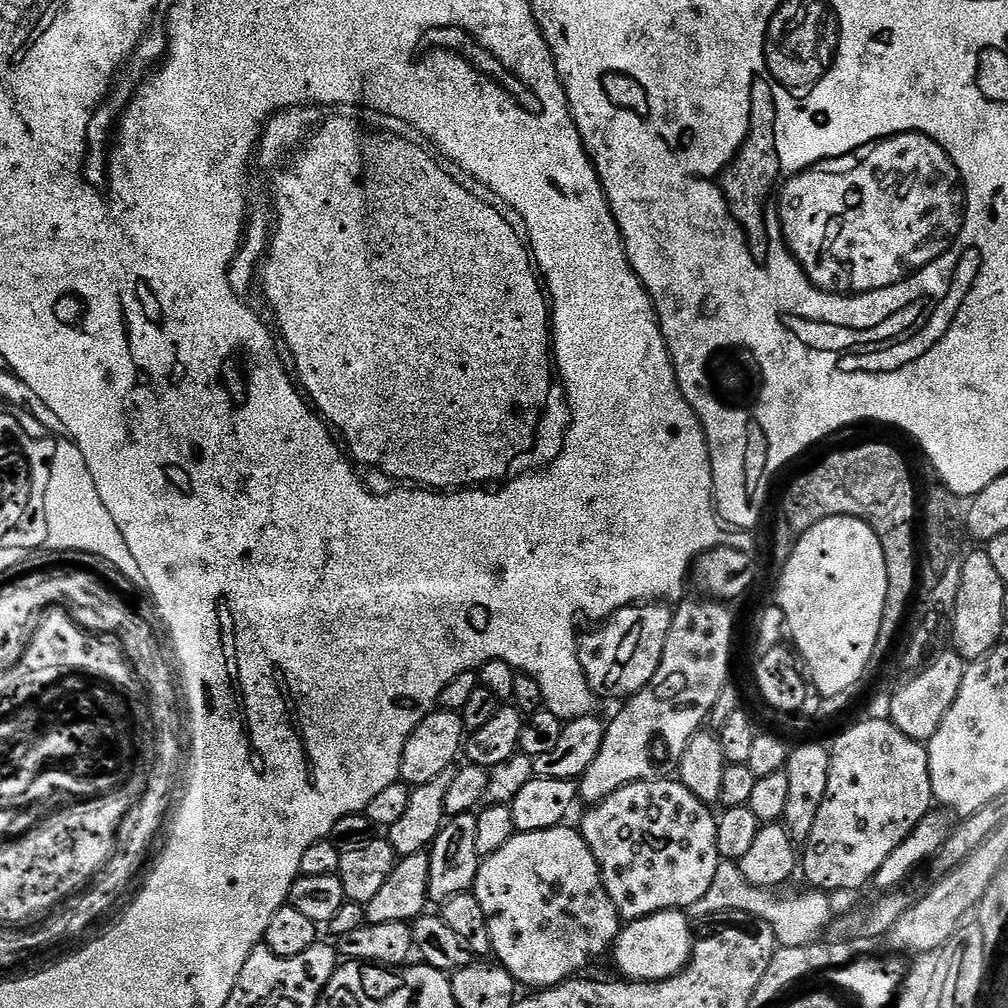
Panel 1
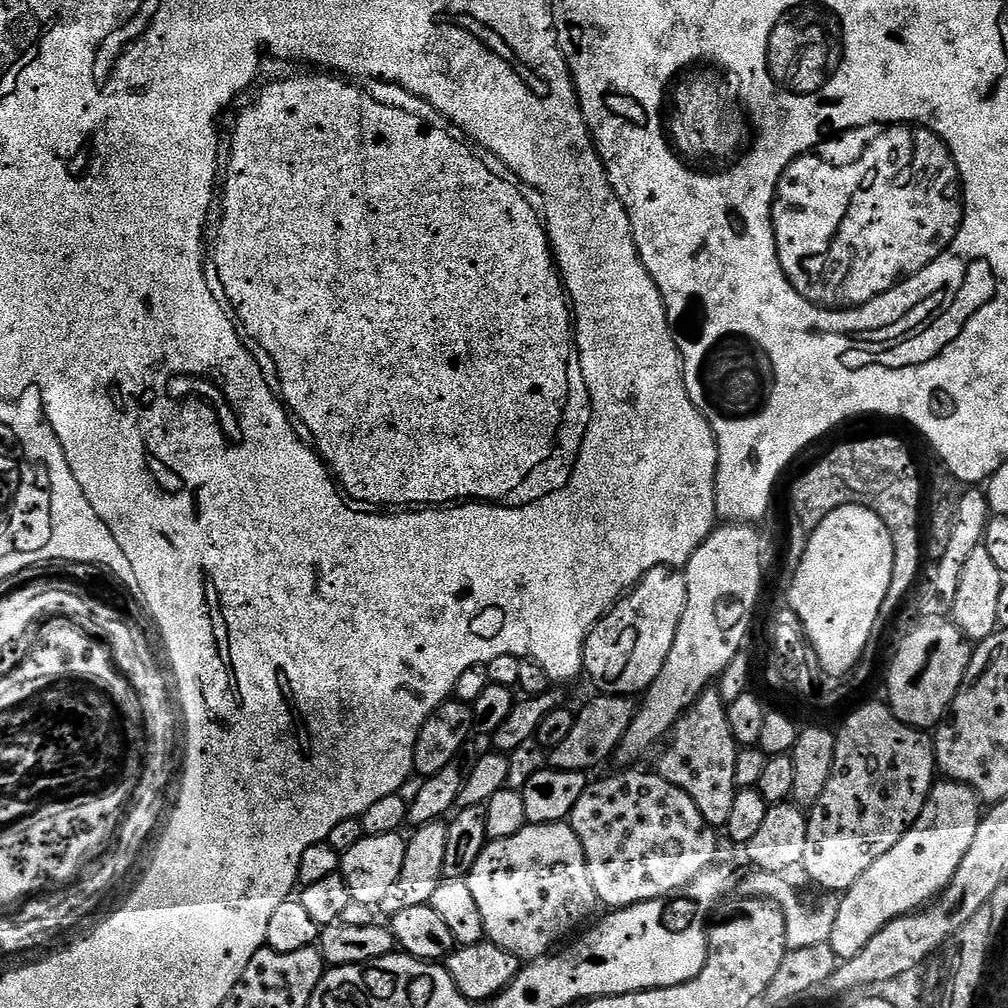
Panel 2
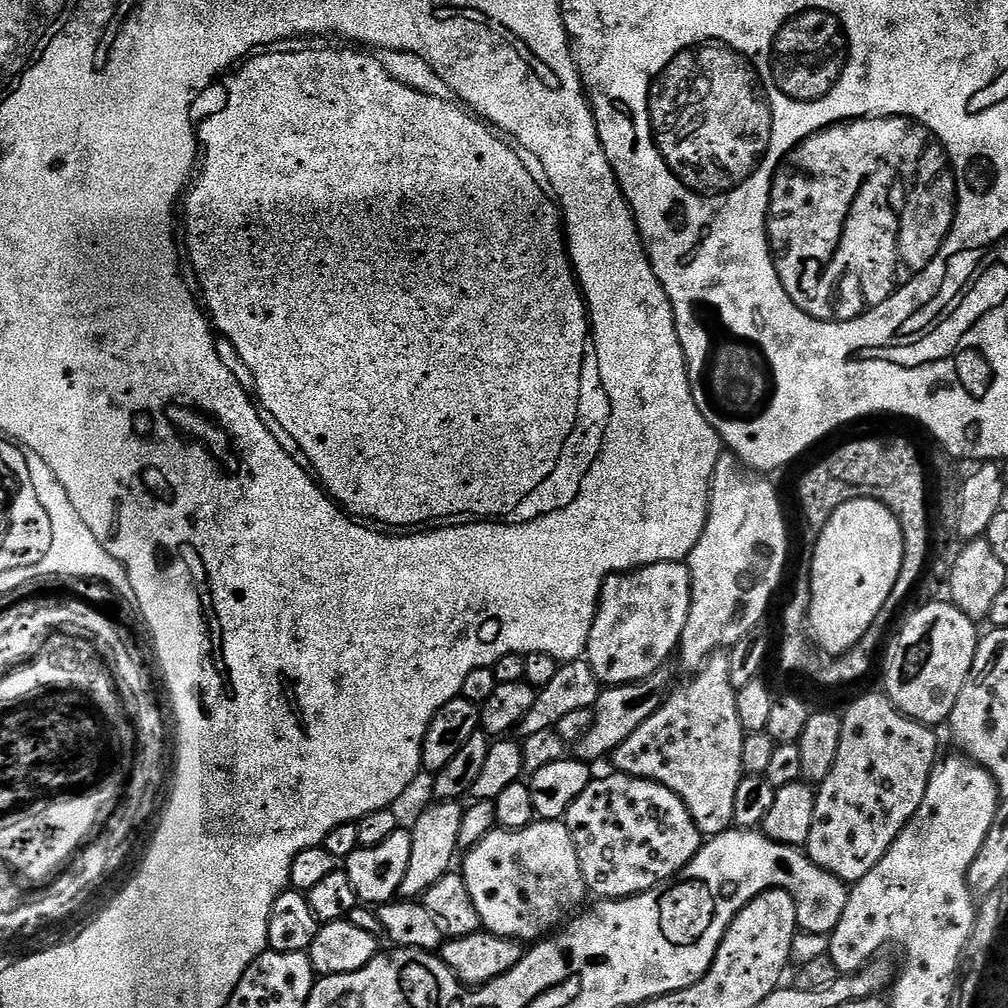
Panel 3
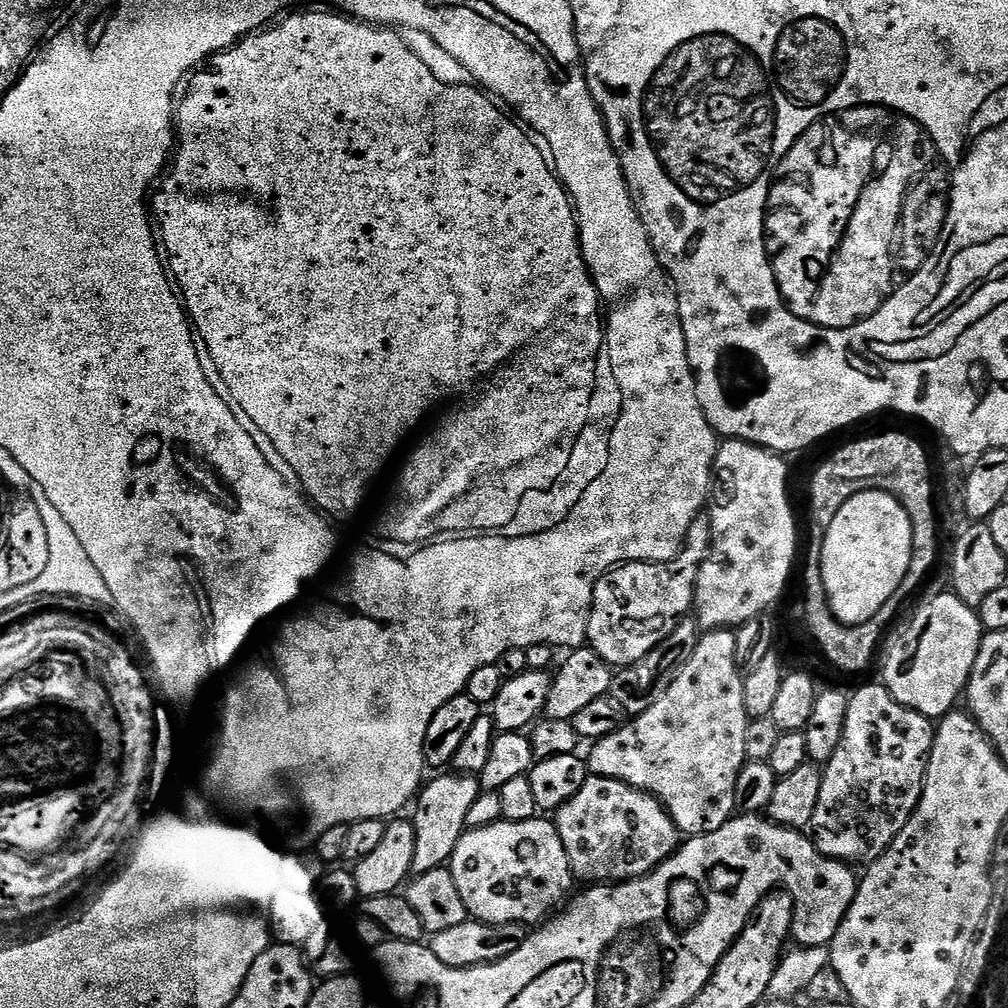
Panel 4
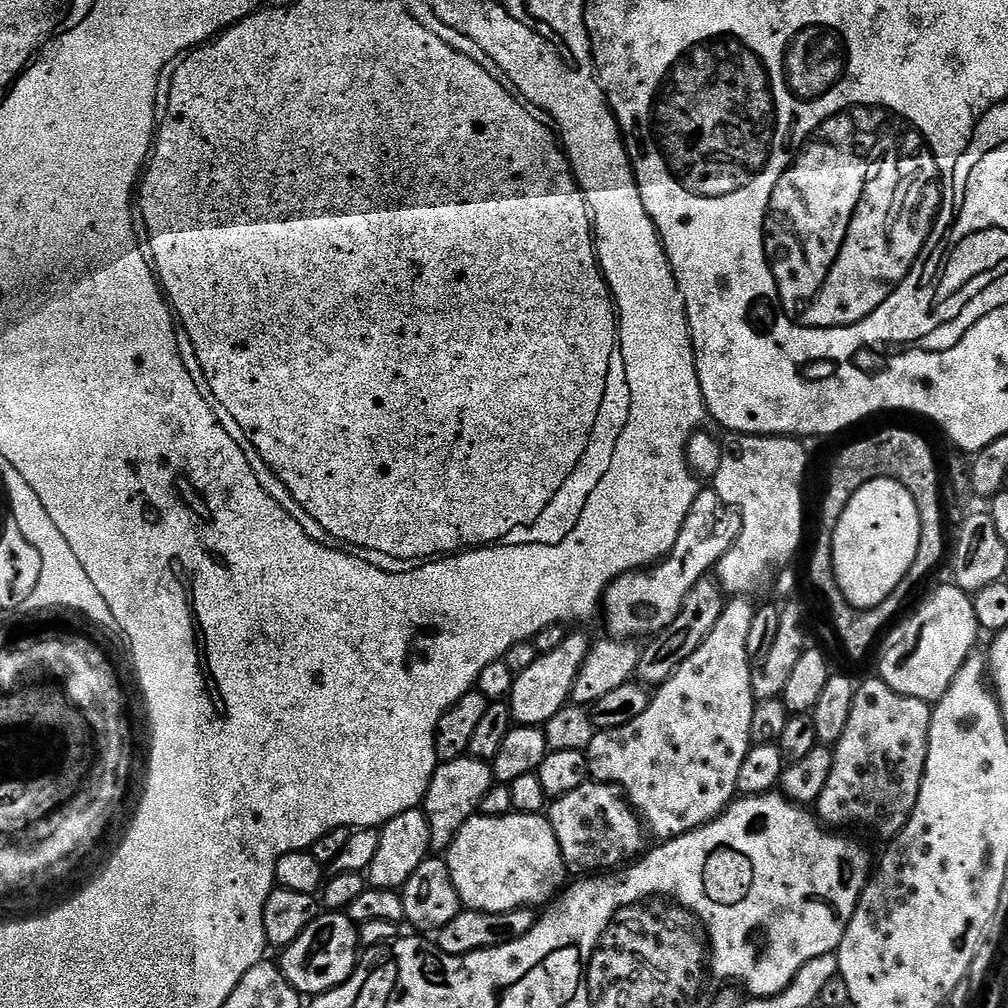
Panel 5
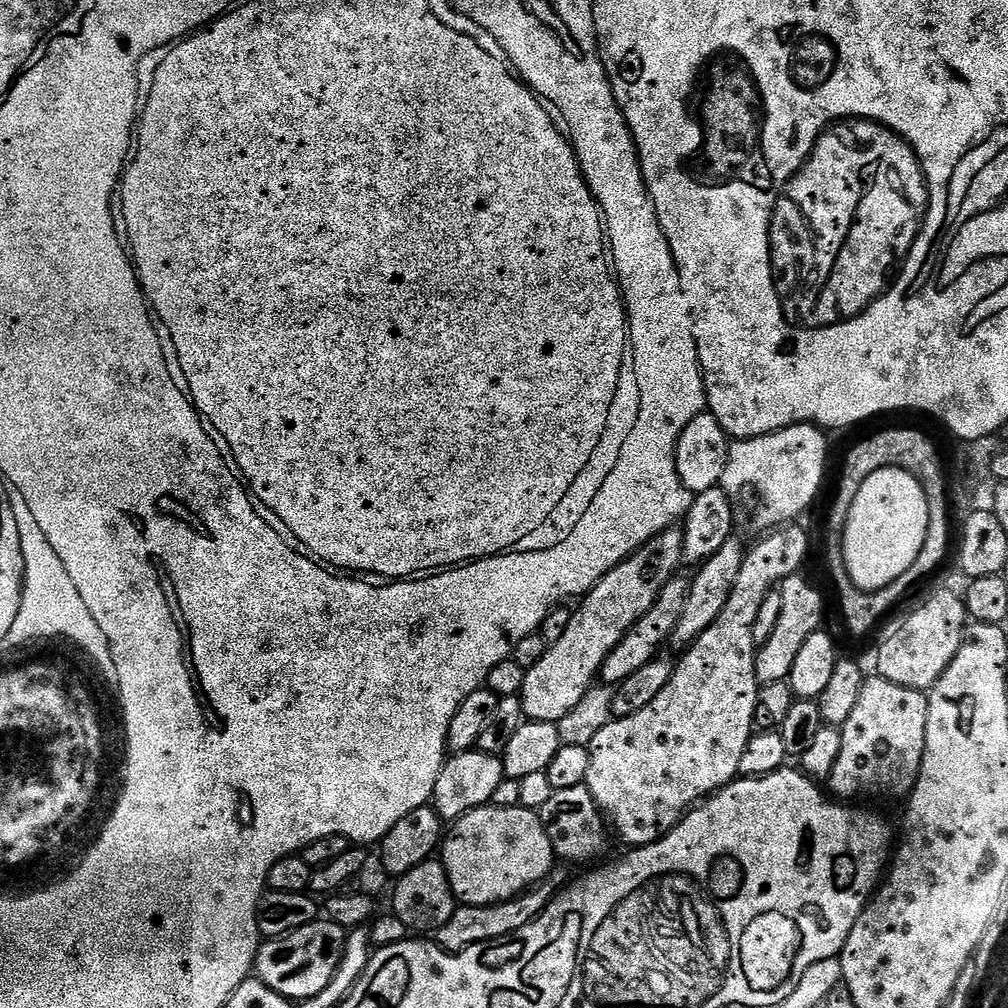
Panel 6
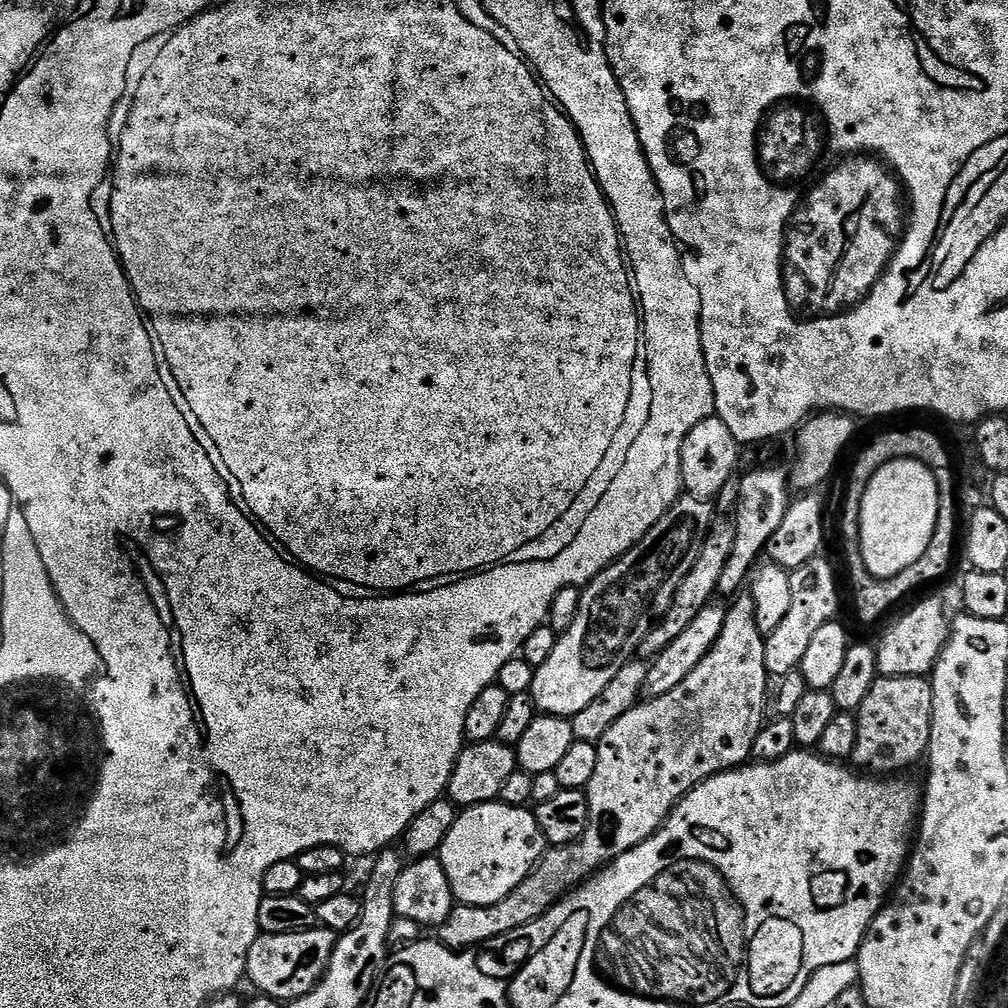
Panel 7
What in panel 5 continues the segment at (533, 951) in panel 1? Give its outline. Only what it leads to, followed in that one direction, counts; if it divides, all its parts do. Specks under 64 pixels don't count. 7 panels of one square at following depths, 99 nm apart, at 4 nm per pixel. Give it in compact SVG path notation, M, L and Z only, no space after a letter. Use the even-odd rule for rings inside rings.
M513 811L507 816L472 816L447 848L446 859L461 905L474 912L509 912L536 904L544 906L557 899L566 884L562 850L552 823L544 814L527 816Z

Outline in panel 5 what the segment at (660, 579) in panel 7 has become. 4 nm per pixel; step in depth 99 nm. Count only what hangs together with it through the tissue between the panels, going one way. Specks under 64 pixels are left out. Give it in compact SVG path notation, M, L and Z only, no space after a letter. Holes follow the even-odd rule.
M572 630L562 646L558 646L558 650L550 650L550 654L545 656L537 655L534 666L519 672L512 687L510 707L513 721L520 726L542 726L547 720L554 718L554 714L558 714L558 710L569 703L578 670L589 651L590 640L582 633Z

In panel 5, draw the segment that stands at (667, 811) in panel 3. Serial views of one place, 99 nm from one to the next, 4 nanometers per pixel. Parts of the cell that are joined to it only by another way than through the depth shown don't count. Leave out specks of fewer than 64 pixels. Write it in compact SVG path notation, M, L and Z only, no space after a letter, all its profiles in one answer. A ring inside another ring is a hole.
M589 782L578 786L578 790L570 790L570 794L553 799L546 815L548 821L552 823L554 834L558 838L564 866L569 873L604 874L609 870L619 870L633 863L645 851L645 825L636 815L635 808L629 804L627 795L617 785Z

